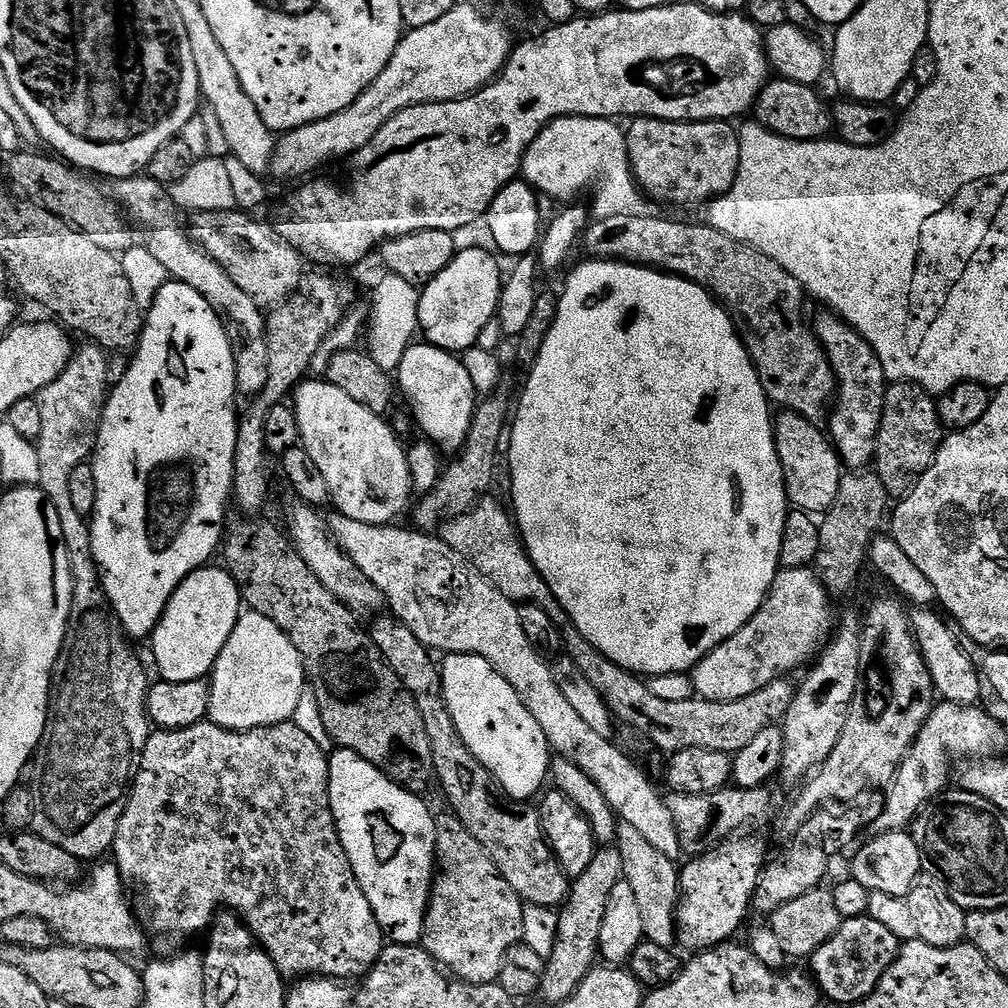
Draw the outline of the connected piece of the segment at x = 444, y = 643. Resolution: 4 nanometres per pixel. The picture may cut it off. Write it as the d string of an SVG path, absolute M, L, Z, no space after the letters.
M339 514L333 516L330 520L332 536L340 544L340 549L362 570L362 574L366 574L366 578L370 578L370 582L382 590L391 615L409 627L429 650L443 654L461 652L490 661L498 674L502 674L502 678L506 678L506 682L510 682L510 686L514 686L514 690L524 699L524 705L534 714L538 726L542 726L542 734L546 734L549 749L586 770L586 774L598 782L598 788L602 794L606 794L606 800L624 824L634 826L656 850L662 850L662 854L666 854L673 862L679 861L682 839L668 809L667 799L663 795L660 797L659 790L648 781L647 774L618 745L611 744L613 741L609 737L598 734L598 730L592 729L582 719L582 714L570 706L566 694L562 694L553 665L547 664L544 661L547 660L545 653L530 642L522 626L516 601L506 598L506 594L498 591L469 560L458 555L439 535L413 530L411 527L396 528L387 524L354 522L354 518Z

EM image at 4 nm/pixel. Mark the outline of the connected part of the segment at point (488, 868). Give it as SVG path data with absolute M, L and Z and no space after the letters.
M442 814L436 816L436 866L434 869L434 879L432 881L432 896L428 899L428 913L424 919L424 938L422 946L430 953L441 968L447 970L455 979L464 980L467 984L490 984L500 979L500 971L504 965L506 954L515 944L521 943L524 939L524 910L525 903L520 895L512 889L510 882L502 878L498 866L490 858L490 854L480 843L478 838L474 838L464 829L464 823L454 814Z

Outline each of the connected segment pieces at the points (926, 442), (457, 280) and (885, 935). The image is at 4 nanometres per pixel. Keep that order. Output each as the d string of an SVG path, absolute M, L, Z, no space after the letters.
M896 382L889 387L878 441L878 475L889 497L903 498L914 491L940 453L942 425L936 405L933 393L916 384Z
M461 247L456 257L420 292L416 323L423 339L434 347L453 354L463 354L481 343L484 331L500 311L502 272L500 264L484 248Z
M870 916L844 920L840 931L834 938L824 943L810 958L811 973L821 989L821 993L838 1004L859 1004L865 1000L878 982L885 976L886 970L896 961L902 947L902 941L891 933L882 922Z

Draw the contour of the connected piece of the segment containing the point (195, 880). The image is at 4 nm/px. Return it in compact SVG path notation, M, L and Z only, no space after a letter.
M211 722L189 728L156 730L148 737L142 762L135 773L128 805L120 819L118 834L112 843L111 855L121 876L129 885L137 884L148 907L147 923L164 940L184 940L187 936L207 933L221 910L235 910L256 936L256 941L270 954L274 966L285 978L335 978L341 982L359 981L367 977L386 947L384 931L350 866L350 858L340 841L336 819L330 810L328 793L328 756L306 731L293 722L255 728L249 732L232 732Z

